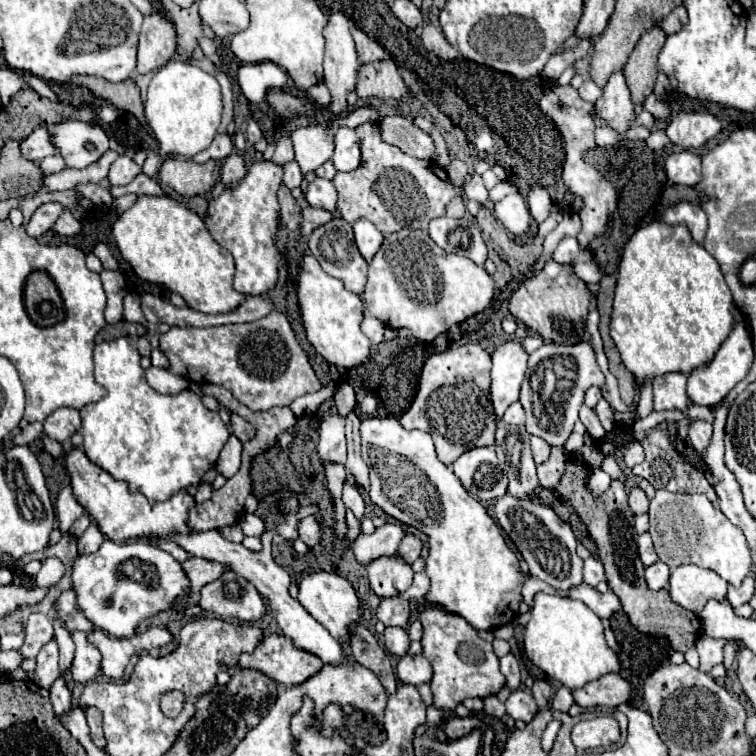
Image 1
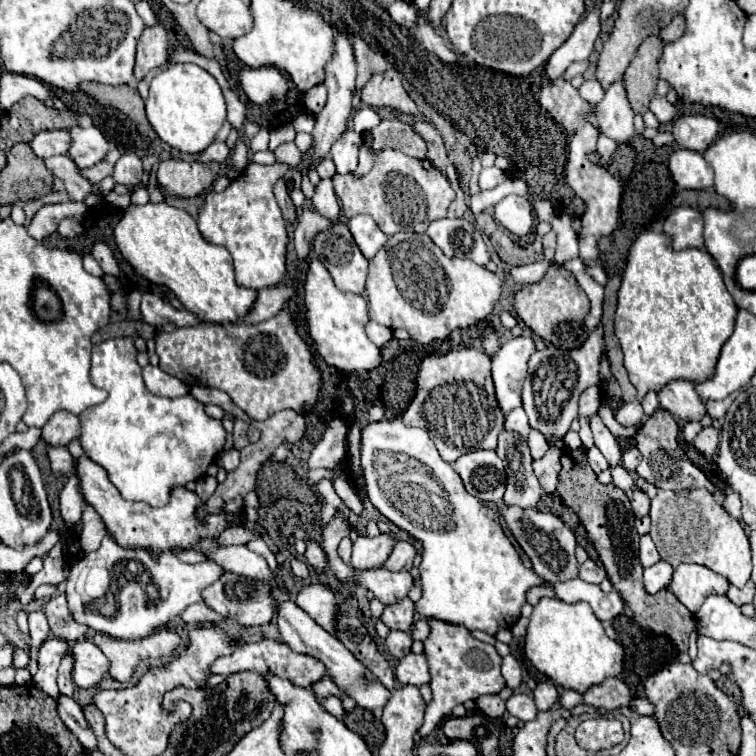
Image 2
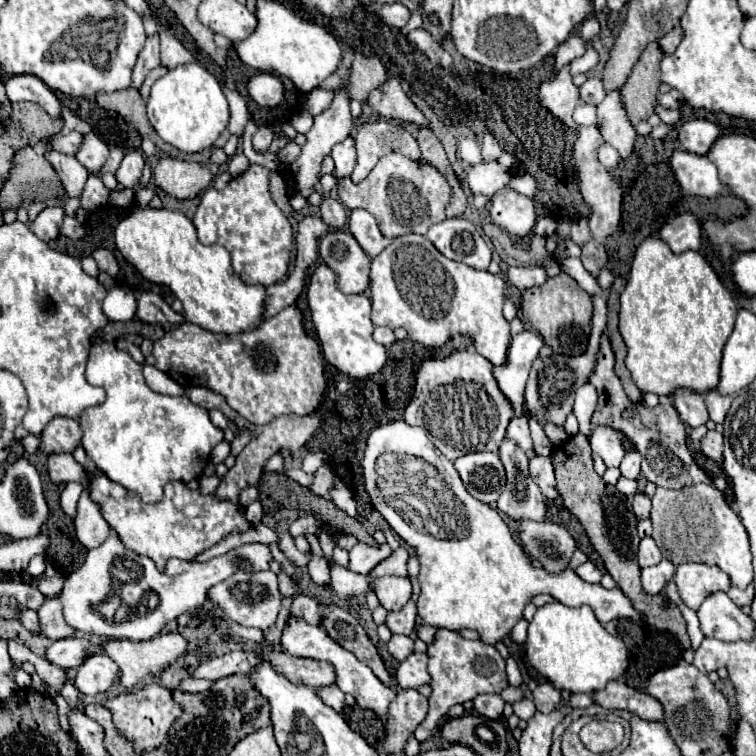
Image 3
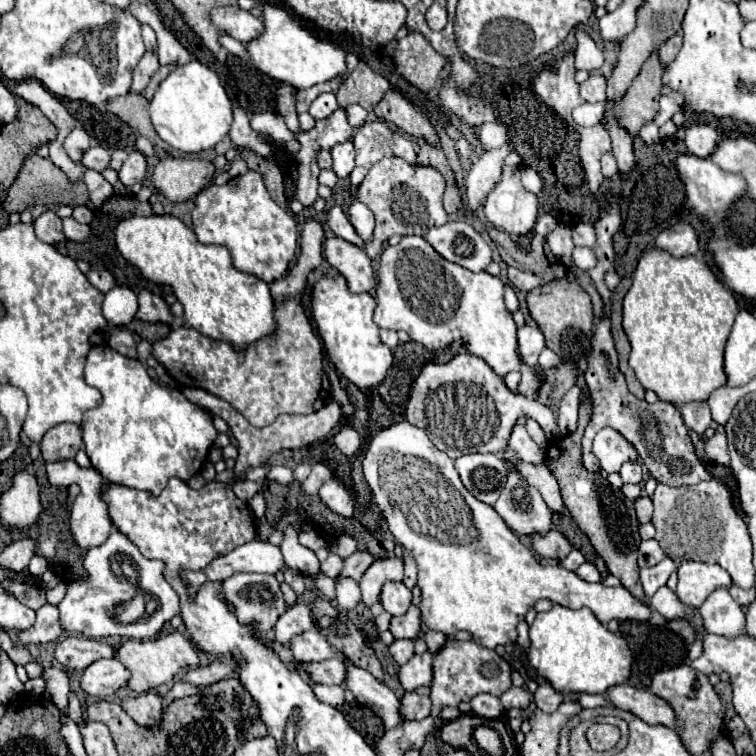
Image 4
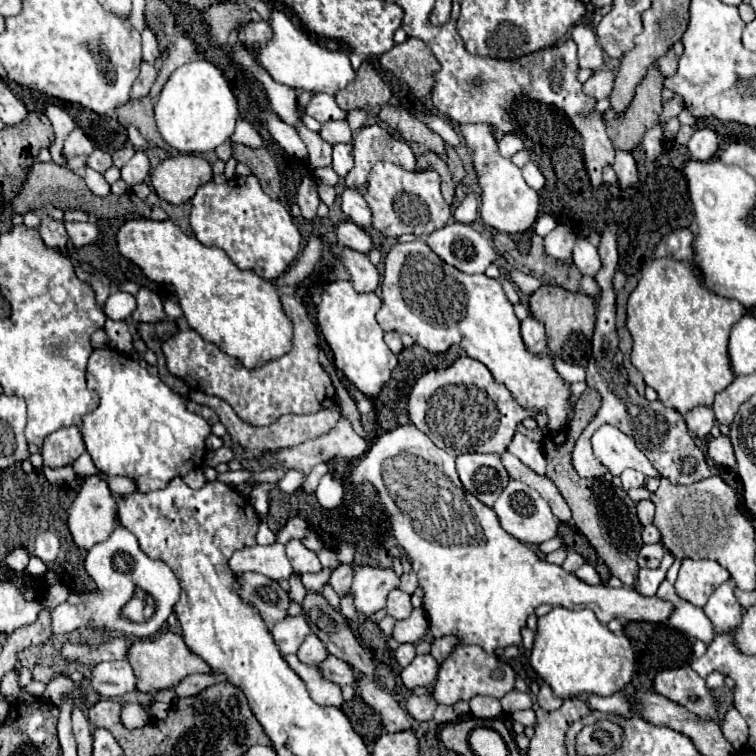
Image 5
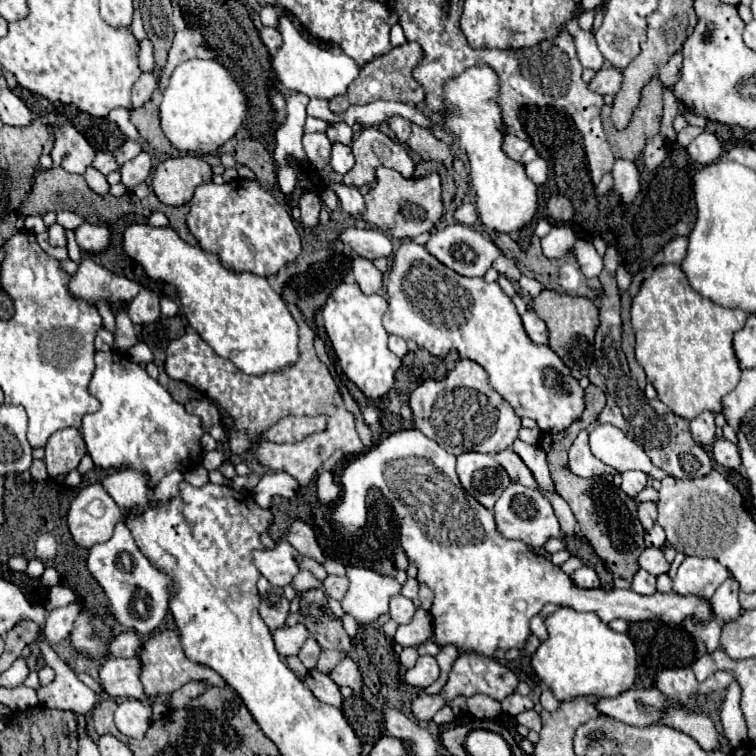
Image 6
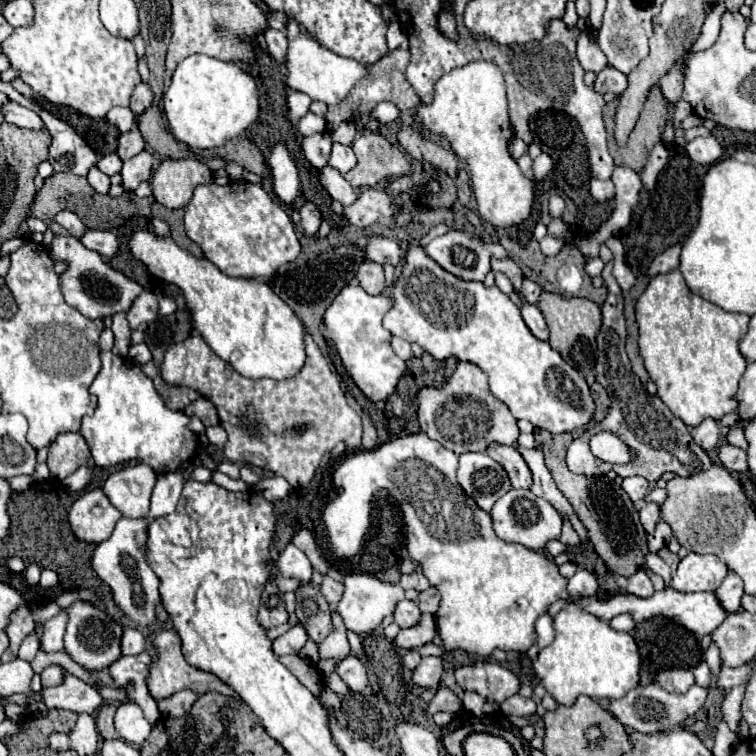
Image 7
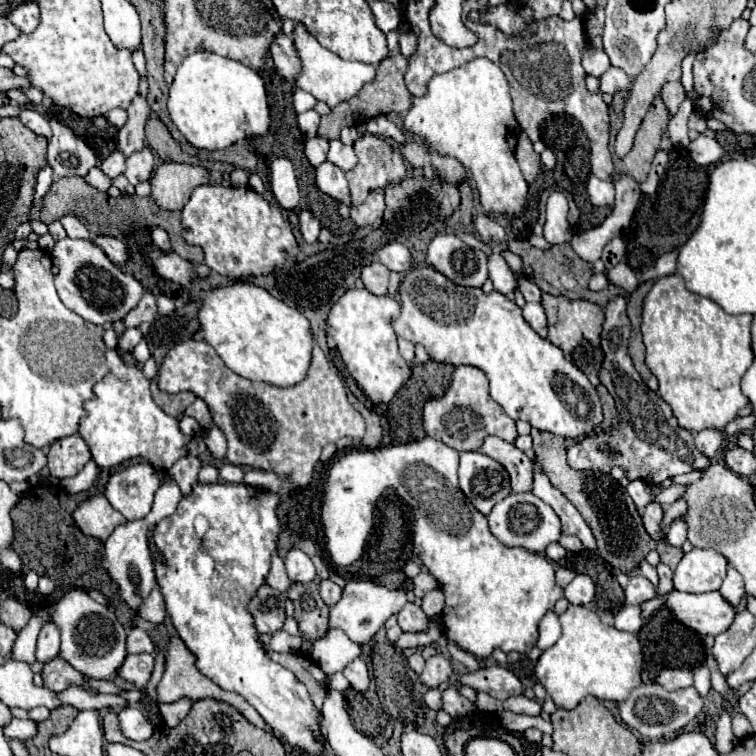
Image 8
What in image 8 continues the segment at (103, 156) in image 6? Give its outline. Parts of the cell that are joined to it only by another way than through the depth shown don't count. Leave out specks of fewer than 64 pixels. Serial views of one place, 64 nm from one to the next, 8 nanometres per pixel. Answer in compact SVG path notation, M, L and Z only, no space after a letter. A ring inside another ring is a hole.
M114 150L114 152L100 164L100 168L102 168L102 172L104 172L106 176L116 178L116 176L120 176L120 174L124 172L124 168L126 168L126 156L124 156L120 150Z

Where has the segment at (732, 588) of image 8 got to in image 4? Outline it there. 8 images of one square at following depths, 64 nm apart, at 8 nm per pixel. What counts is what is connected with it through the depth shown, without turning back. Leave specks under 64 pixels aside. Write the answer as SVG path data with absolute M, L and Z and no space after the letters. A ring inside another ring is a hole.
M728 588L714 590L706 602L700 608L700 614L704 618L704 626L708 634L720 634L726 638L734 638L740 634L746 634L744 628L744 612L732 600Z

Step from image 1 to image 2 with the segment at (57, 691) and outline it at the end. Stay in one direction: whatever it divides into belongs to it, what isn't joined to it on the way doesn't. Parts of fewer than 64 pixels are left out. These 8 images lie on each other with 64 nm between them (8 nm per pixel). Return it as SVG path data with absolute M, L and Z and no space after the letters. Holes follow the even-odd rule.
M60 696L60 700L58 700L58 714L60 714L62 722L66 724L66 728L80 740L80 744L88 752L98 750L96 734L92 732L92 726L86 722L86 718L82 714L82 708L72 698Z

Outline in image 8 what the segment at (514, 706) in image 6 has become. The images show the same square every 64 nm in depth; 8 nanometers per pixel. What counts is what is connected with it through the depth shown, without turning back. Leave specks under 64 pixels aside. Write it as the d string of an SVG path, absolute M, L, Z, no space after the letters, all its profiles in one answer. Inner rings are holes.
M514 696L514 698L508 698L502 706L504 706L504 710L516 712L516 714L540 716L540 712L542 712L542 706L540 706L536 700L528 700L526 696Z

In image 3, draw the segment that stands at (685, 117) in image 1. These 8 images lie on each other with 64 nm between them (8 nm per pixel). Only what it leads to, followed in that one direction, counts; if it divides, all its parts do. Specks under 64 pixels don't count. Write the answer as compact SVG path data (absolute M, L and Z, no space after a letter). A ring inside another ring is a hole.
M690 120L678 126L678 140L682 142L682 146L688 152L694 152L700 156L704 156L712 148L718 136L720 136L718 126L708 120Z

